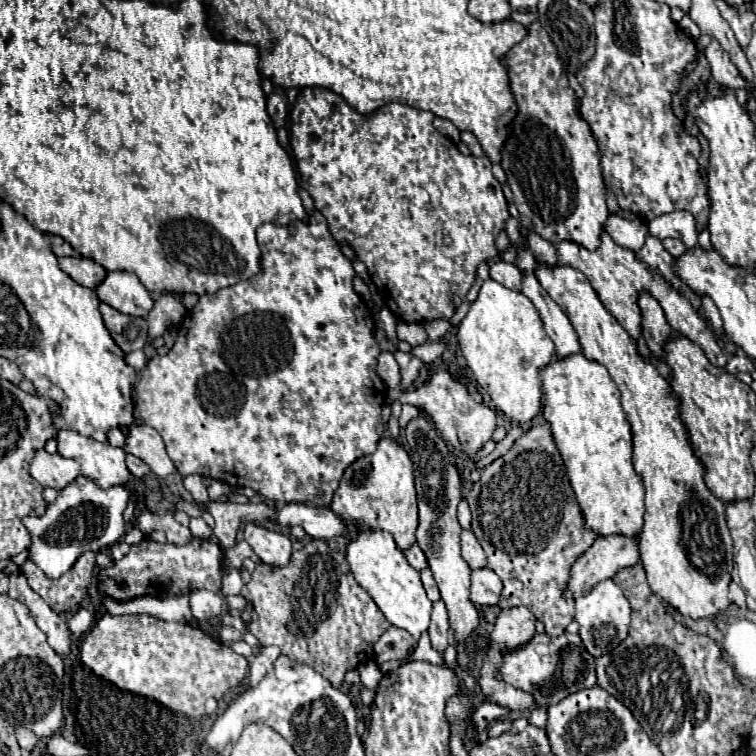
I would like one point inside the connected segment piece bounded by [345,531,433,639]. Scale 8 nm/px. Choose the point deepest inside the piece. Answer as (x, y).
(379, 567)

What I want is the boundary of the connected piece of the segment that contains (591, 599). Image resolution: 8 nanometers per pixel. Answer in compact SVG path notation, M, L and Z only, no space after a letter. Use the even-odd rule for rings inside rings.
M611 579L593 585L585 595L577 597L575 603L577 603L575 621L579 623L579 635L583 639L583 645L587 647L587 651L593 657L601 657L601 655L613 651L613 647L617 647L629 633L631 607L629 607L629 601L625 599L623 591Z

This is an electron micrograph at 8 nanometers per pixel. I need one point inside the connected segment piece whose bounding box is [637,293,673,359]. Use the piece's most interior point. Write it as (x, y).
(656, 330)

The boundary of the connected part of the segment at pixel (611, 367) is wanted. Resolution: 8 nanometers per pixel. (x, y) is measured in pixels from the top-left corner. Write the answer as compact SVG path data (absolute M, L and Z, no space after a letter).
M539 265L535 269L535 275L541 281L541 287L569 317L575 333L579 335L583 355L605 365L611 379L621 391L621 407L627 415L627 421L631 423L633 433L633 467L645 485L645 515L643 529L639 533L639 553L651 591L683 615L689 615L691 619L711 619L713 615L729 607L727 585L731 581L733 571L733 541L725 523L725 503L717 499L703 481L705 469L693 453L687 429L679 419L679 403L671 393L667 379L659 375L659 371L651 365L649 359L639 355L637 341L603 307L589 279L581 271L565 265Z

